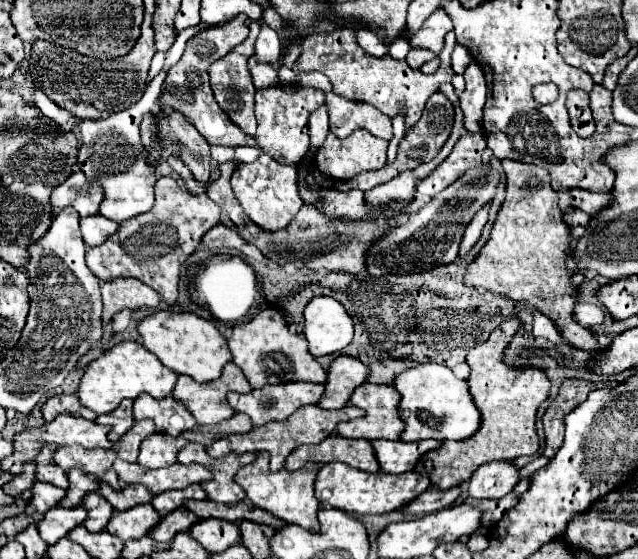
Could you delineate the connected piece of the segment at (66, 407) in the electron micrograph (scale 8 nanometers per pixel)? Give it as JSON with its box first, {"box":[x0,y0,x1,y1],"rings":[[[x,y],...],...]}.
{"box":[42,394,98,422],"rings":[[[56,394],[56,396],[52,396],[44,406],[42,406],[42,412],[44,412],[44,420],[46,422],[52,422],[56,416],[60,416],[60,414],[74,414],[74,416],[82,416],[82,418],[86,418],[86,420],[96,420],[98,416],[92,412],[92,410],[86,410],[82,404],[80,404],[80,400],[78,400],[78,396],[76,394]]]}

